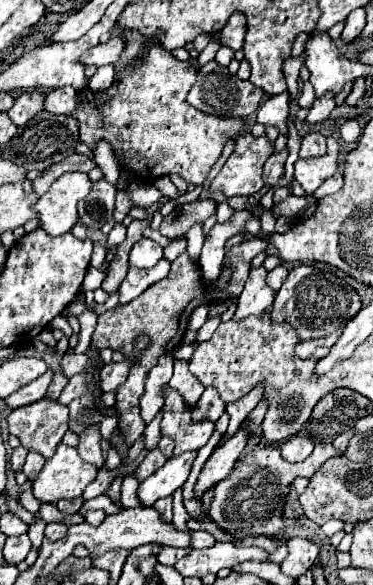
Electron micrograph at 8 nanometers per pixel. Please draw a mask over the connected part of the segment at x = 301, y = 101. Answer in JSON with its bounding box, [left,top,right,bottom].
[297,81,315,109]

